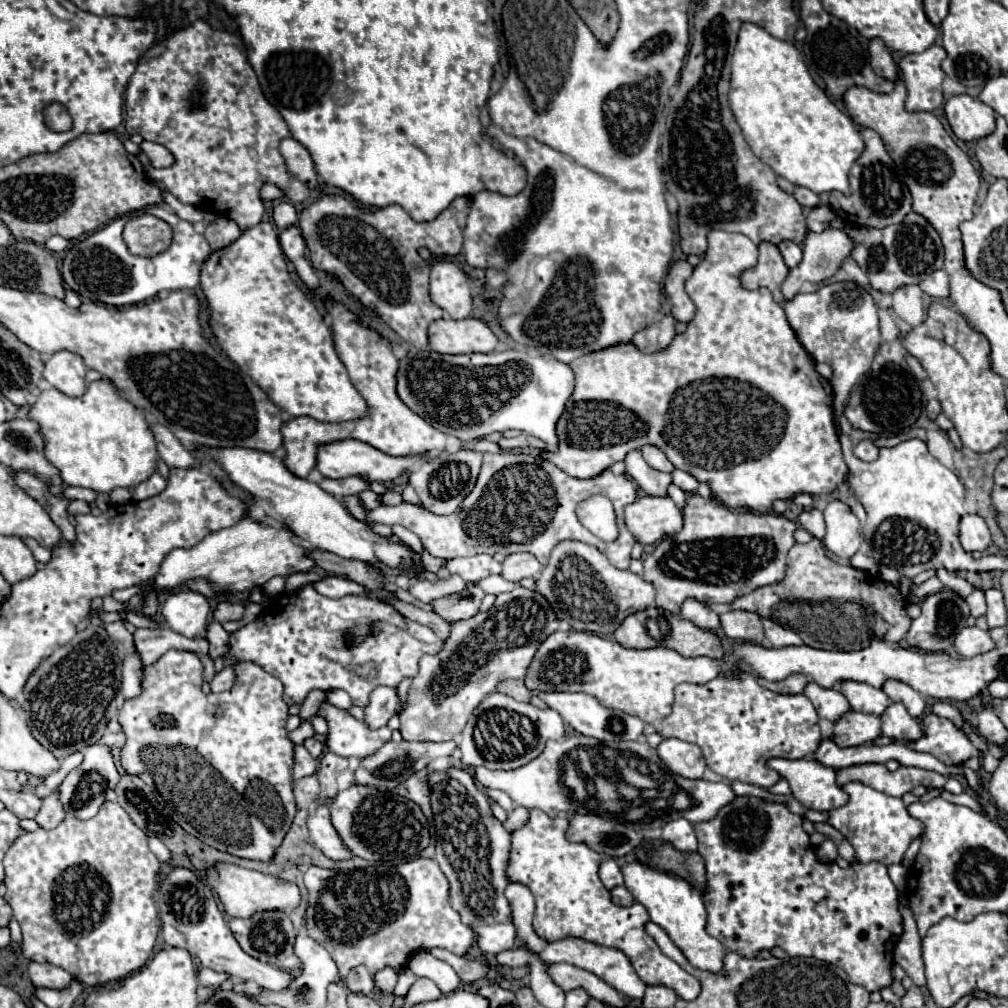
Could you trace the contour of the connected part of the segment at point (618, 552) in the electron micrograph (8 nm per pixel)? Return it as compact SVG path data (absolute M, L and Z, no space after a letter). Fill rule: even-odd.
M501 452L501 454L485 454L481 474L477 478L475 488L471 494L461 502L459 510L449 516L431 514L421 504L401 502L399 506L385 506L381 504L373 512L365 512L361 500L357 496L347 496L345 506L349 512L363 522L381 522L381 524L401 524L415 532L423 548L437 558L453 560L459 556L475 556L475 554L513 554L513 552L531 552L541 564L547 564L549 552L561 540L583 540L587 544L597 546L613 566L629 568L631 562L631 548L635 544L635 536L627 530L623 520L623 508L637 498L637 486L631 476L627 474L613 474L611 468L603 470L595 478L579 480L565 474L561 468L543 460L539 456L521 454L521 452ZM591 494L607 496L617 514L619 538L615 542L603 542L593 536L575 514L575 506Z

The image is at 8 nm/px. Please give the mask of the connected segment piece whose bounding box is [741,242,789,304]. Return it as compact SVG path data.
M769 242L759 244L759 262L753 270L745 270L741 274L741 286L747 290L757 290L761 286L769 288L775 302L783 304L783 294L781 294L781 284L787 276L789 268L785 266L779 248Z

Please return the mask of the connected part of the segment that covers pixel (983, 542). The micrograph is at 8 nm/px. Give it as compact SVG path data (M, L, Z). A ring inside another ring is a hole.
M965 514L961 518L961 544L967 552L987 550L991 546L991 532L979 514Z

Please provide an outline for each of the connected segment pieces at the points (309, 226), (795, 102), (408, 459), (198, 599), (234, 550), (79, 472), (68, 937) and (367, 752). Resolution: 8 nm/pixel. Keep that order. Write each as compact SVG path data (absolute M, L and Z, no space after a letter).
M323 196L301 210L299 228L315 268L337 274L341 284L349 288L363 306L373 308L407 344L417 350L427 350L427 326L443 318L445 312L431 302L429 266L425 266L425 260L415 252L425 246L433 254L459 254L469 210L471 198L459 196L435 220L415 222L397 204L363 212L343 196Z
M745 22L739 30L739 42L733 52L731 62L731 88L729 88L729 104L735 114L737 124L743 130L743 136L751 150L769 164L775 174L787 178L795 186L805 186L817 194L839 190L849 194L849 170L859 154L865 150L865 142L861 138L859 128L853 120L843 114L821 90L803 60L801 52L785 40L773 38L767 30L757 24Z
M339 440L331 444L323 444L317 452L317 470L325 478L347 478L347 476L359 476L367 482L391 482L399 478L405 470L415 466L417 462L427 460L425 454L411 454L411 456L389 456L361 440Z
M193 590L171 592L163 604L163 616L167 626L187 638L205 636L209 614L209 600Z
M247 516L231 528L209 534L189 550L185 548L173 550L161 564L157 576L153 578L155 588L143 598L143 612L149 616L157 612L157 598L159 598L157 588L173 590L189 578L207 578L221 592L245 592L253 590L255 586L257 588L263 586L273 576L287 578L291 574L309 572L313 568L315 560L311 558L309 550L293 542L293 532L289 528L285 526L275 528L255 516Z
M107 378L91 382L81 398L67 398L63 392L55 388L41 392L29 412L29 418L39 422L41 434L47 442L45 446L47 460L59 468L63 482L69 486L83 486L97 492L111 492L117 486L121 488L137 486L157 470L157 446L149 424L149 414L145 410L139 410L139 406L127 402L115 390L115 384Z
M105 802L91 820L65 818L55 830L23 832L7 850L5 900L13 908L23 932L23 956L33 962L61 966L87 986L103 986L139 970L151 956L159 934L155 888L159 860L147 848L147 834L139 830L117 802Z
M323 702L317 716L323 716L329 724L327 748L337 756L357 756L365 758L377 752L387 740L391 740L391 730L387 726L379 730L367 730L363 720L353 718L347 710Z

